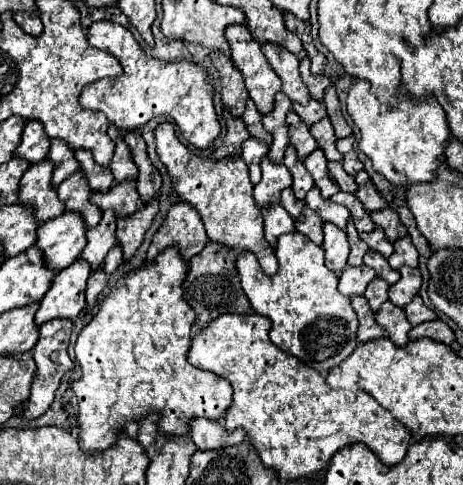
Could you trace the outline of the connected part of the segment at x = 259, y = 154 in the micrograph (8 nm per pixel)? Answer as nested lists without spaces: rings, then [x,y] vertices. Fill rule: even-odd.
[[[249,138],[241,144],[241,156],[245,158],[245,162],[249,166],[249,178],[253,184],[257,184],[261,178],[259,164],[261,164],[261,158],[267,154],[267,150],[269,150],[269,146],[265,146],[265,142],[259,138]]]

